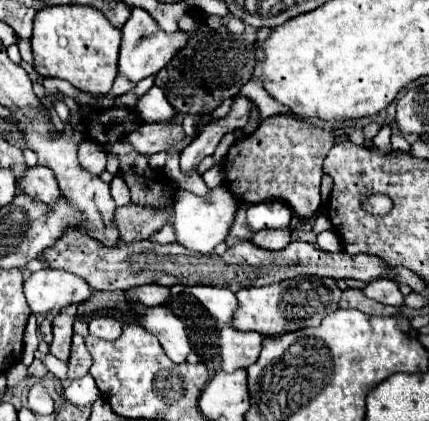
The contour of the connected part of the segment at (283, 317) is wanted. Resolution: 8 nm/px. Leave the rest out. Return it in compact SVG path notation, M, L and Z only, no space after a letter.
M297 277L265 287L241 289L237 293L239 309L233 313L231 325L237 331L257 331L263 337L275 337L289 331L299 331L303 327L319 325L325 315L335 311L341 293L343 291L335 285L335 281L327 277Z

